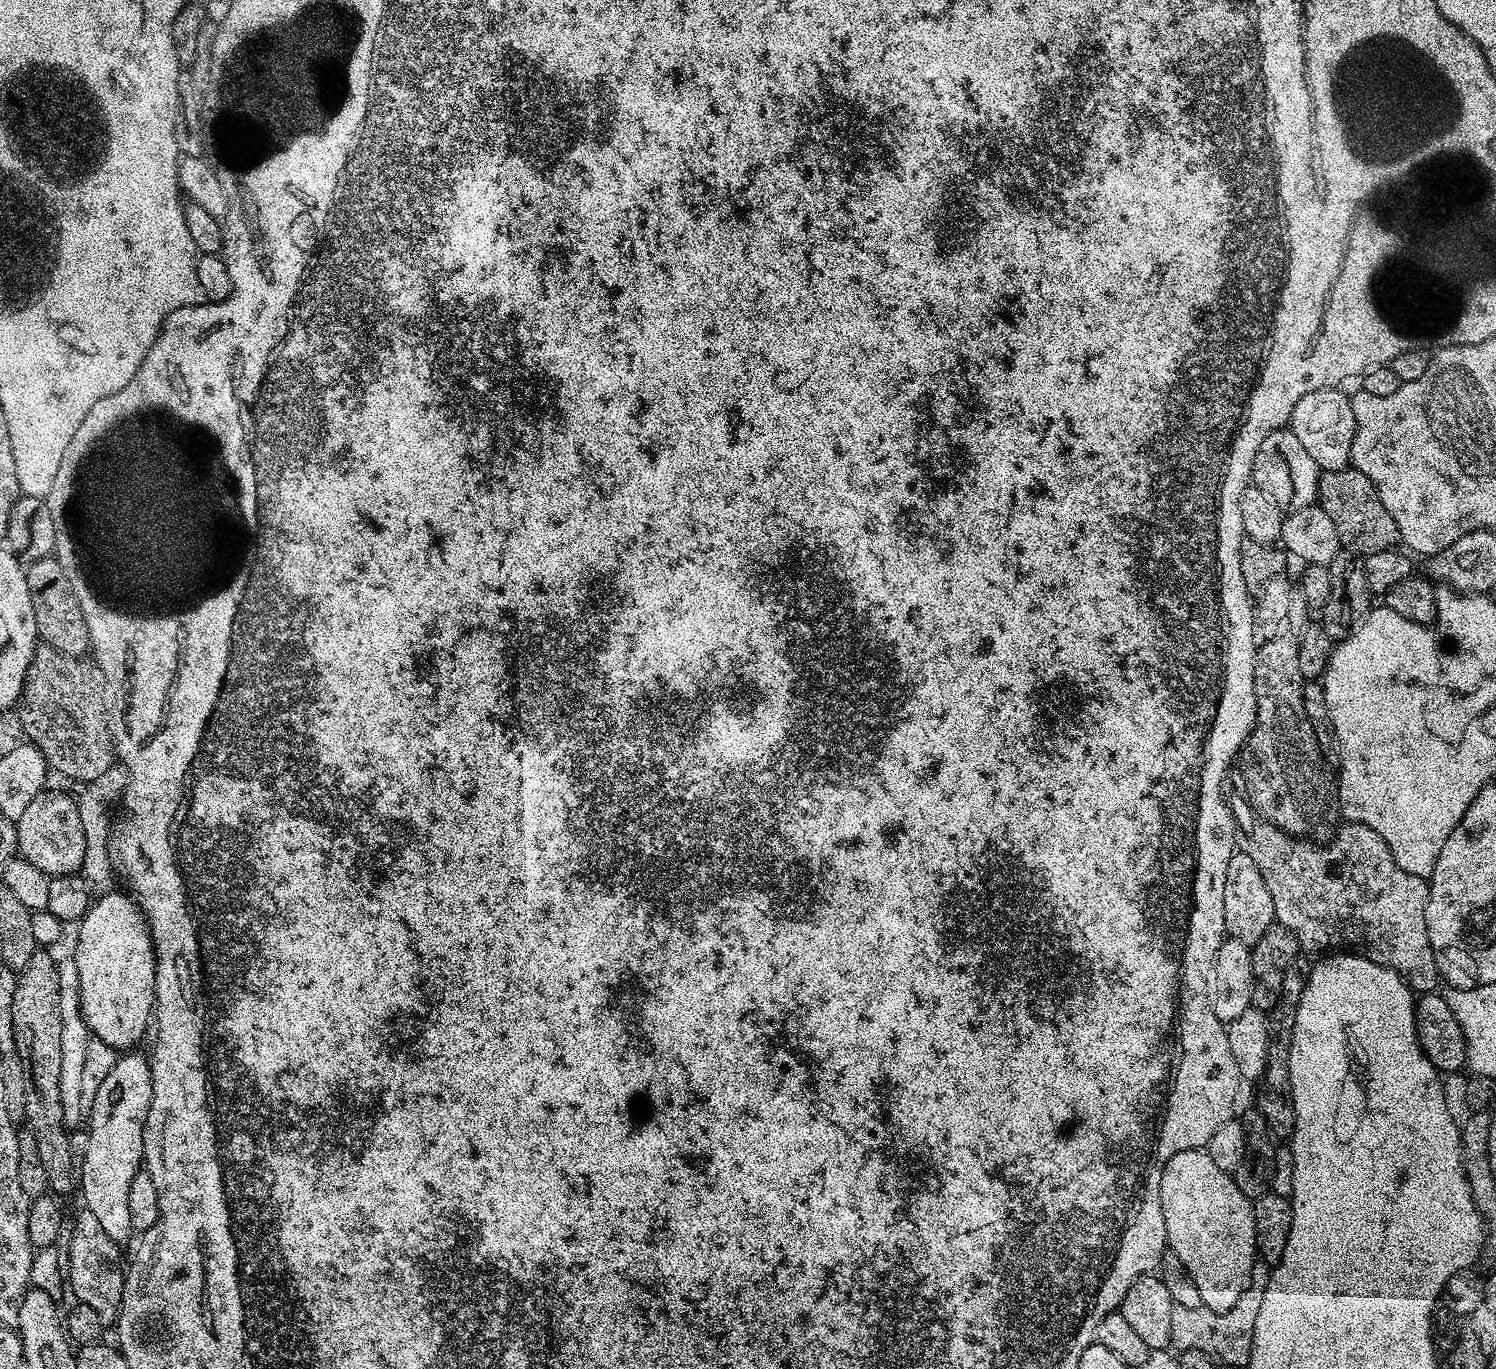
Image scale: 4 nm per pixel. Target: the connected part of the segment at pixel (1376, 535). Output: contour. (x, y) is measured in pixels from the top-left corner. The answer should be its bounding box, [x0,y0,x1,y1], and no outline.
[1318,467,1401,558]

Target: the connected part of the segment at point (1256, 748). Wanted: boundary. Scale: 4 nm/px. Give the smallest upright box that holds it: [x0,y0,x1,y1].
[1238,603,1341,842]

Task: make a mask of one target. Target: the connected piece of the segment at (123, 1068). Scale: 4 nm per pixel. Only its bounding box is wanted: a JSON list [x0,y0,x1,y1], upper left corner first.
[78,1050,152,1246]

